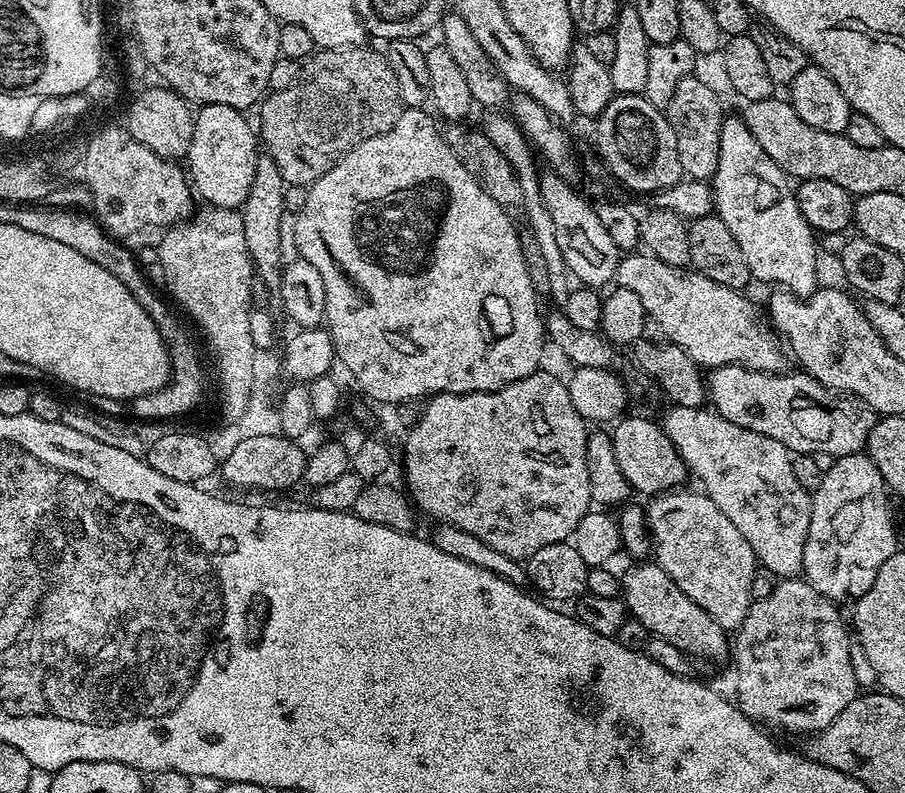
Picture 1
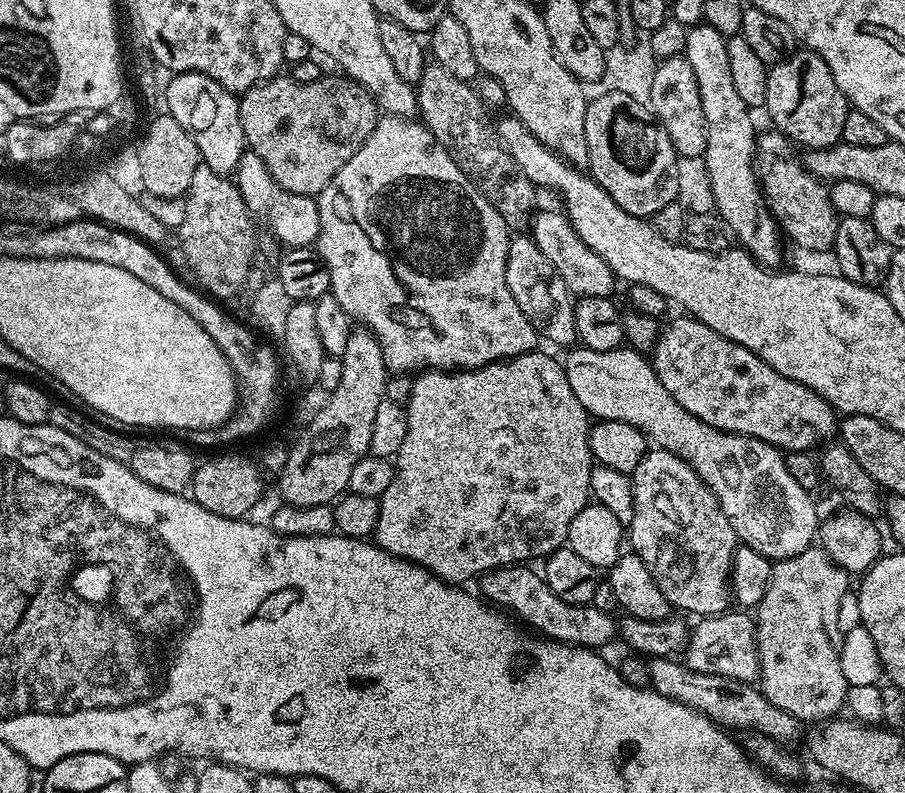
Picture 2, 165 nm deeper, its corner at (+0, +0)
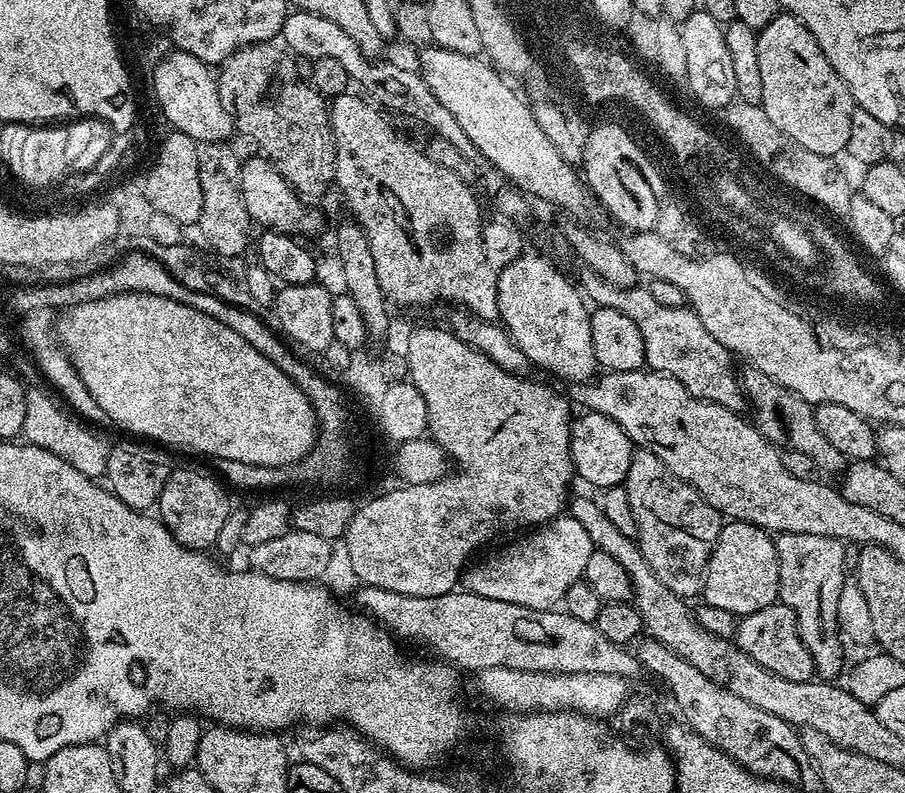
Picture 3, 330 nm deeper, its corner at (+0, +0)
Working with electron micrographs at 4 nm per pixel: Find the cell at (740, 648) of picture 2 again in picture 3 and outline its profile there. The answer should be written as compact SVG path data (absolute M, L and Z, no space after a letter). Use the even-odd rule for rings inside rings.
M779 602L754 610L754 614L739 617L734 642L758 666L778 674L778 678L790 678L790 682L806 682L813 679L814 669L810 650L802 642L796 625L796 615L790 606Z

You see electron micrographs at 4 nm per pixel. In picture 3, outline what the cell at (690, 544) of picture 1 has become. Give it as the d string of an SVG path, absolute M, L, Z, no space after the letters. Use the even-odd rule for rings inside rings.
M636 448L633 451L632 465L622 486L630 494L630 506L634 510L636 519L635 539L639 543L650 570L658 574L662 586L669 588L674 595L681 598L699 597L704 586L704 571L708 569L712 548L716 545L716 539L722 527L720 513L714 510L714 506L710 506L710 502L704 500L704 496L697 488L692 487L685 480L679 480L665 466L662 458L658 458L658 454L645 448Z

